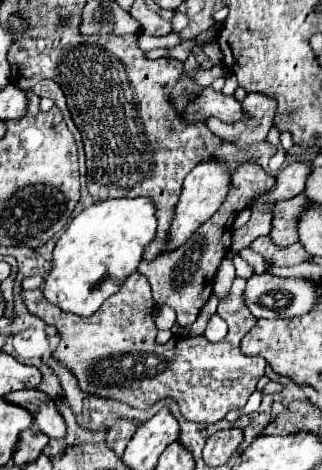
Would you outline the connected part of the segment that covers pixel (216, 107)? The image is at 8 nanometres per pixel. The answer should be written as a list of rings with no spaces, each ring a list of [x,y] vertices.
[[[204,88],[204,92],[198,94],[196,100],[190,102],[188,112],[190,114],[184,116],[186,122],[198,122],[198,120],[204,122],[210,116],[216,116],[228,124],[246,120],[246,112],[242,110],[242,102],[238,102],[234,96],[214,92],[212,88]]]

